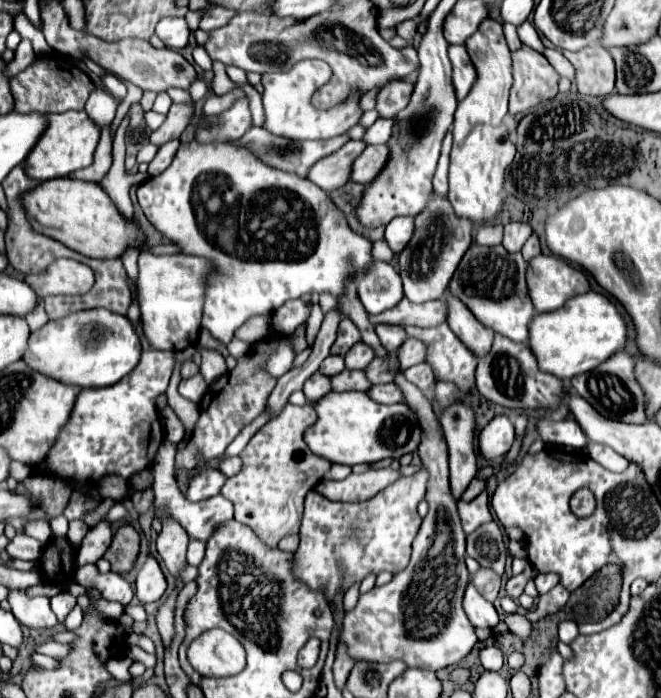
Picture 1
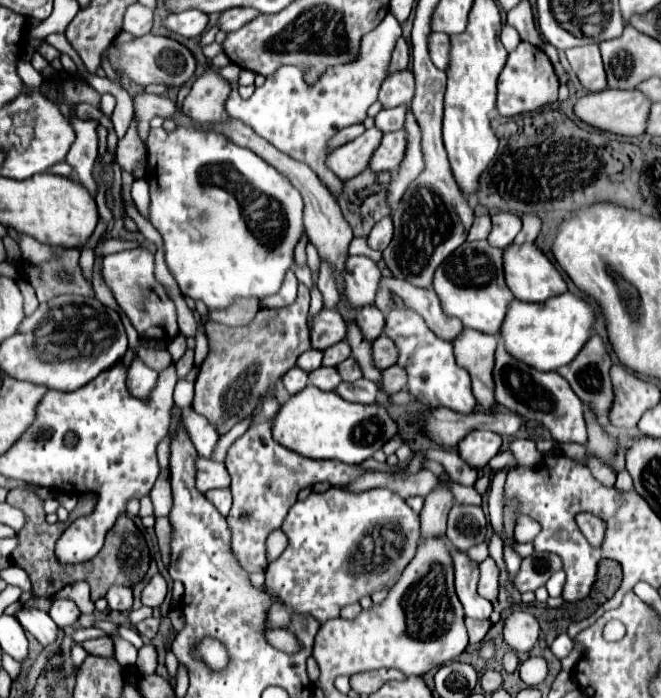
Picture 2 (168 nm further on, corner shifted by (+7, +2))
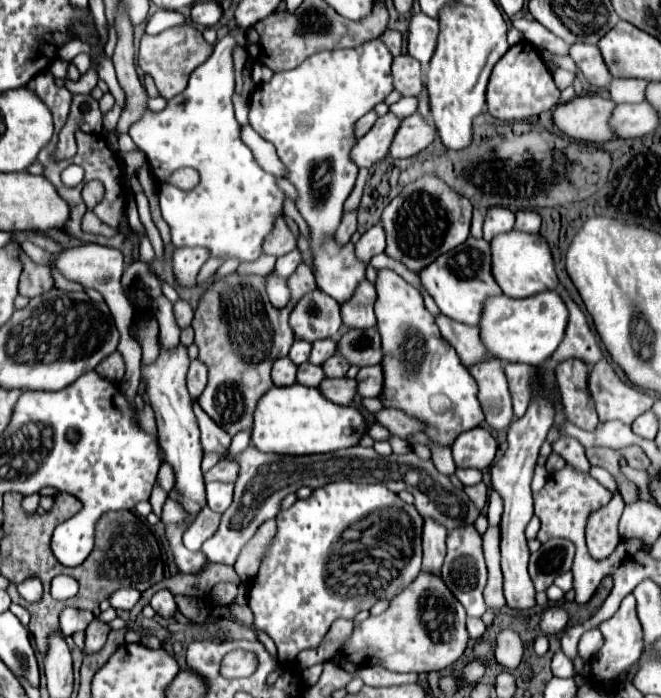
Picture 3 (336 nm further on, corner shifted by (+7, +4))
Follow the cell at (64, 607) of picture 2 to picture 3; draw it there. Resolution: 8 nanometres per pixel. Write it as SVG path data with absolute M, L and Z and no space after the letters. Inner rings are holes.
M65 607L63 613L59 615L61 631L65 637L71 637L77 631L85 631L87 625L93 621L93 613L85 609L75 609L75 607Z

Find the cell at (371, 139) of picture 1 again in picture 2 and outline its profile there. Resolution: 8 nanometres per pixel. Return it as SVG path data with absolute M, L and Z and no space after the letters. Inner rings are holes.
M399 105L395 109L383 109L375 117L375 127L379 127L383 133L403 129L405 125L405 115L407 115L407 105Z

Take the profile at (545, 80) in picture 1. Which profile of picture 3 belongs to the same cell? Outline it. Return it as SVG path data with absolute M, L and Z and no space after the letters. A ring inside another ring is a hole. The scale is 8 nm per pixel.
M521 41L509 47L503 61L499 61L499 65L495 65L491 73L487 85L487 111L503 121L521 121L539 115L543 111L549 111L557 103L559 103L559 89L539 51L529 41Z

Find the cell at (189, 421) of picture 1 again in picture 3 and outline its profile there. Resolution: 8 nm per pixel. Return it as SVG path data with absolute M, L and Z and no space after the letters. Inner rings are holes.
M219 461L215 467L211 467L203 477L205 477L205 483L211 483L211 481L225 481L225 483L233 483L237 479L237 473L239 473L239 467L237 463L231 463L231 461Z

